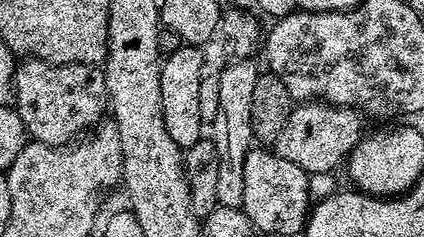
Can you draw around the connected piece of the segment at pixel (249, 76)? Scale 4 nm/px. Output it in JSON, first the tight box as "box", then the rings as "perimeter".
{"box":[210,58,262,207],"perimeter":[[[251,58],[232,61],[220,71],[218,87],[218,113],[210,120],[210,138],[218,149],[220,172],[218,173],[218,204],[222,207],[242,207],[246,173],[244,162],[254,146],[250,125],[250,100],[254,94],[254,81],[262,74],[261,68],[252,64]]]}

